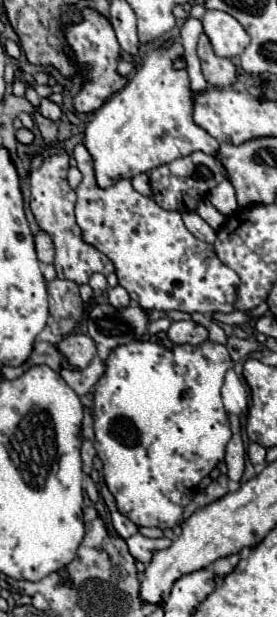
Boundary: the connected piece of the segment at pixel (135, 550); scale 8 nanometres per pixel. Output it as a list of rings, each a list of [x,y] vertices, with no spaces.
[[[135,533],[133,537],[127,539],[127,545],[129,545],[129,553],[133,555],[135,561],[141,561],[145,565],[151,563],[151,557],[155,551],[161,551],[161,549],[167,549],[169,547],[169,539],[161,537],[161,539],[149,539],[141,533]]]

